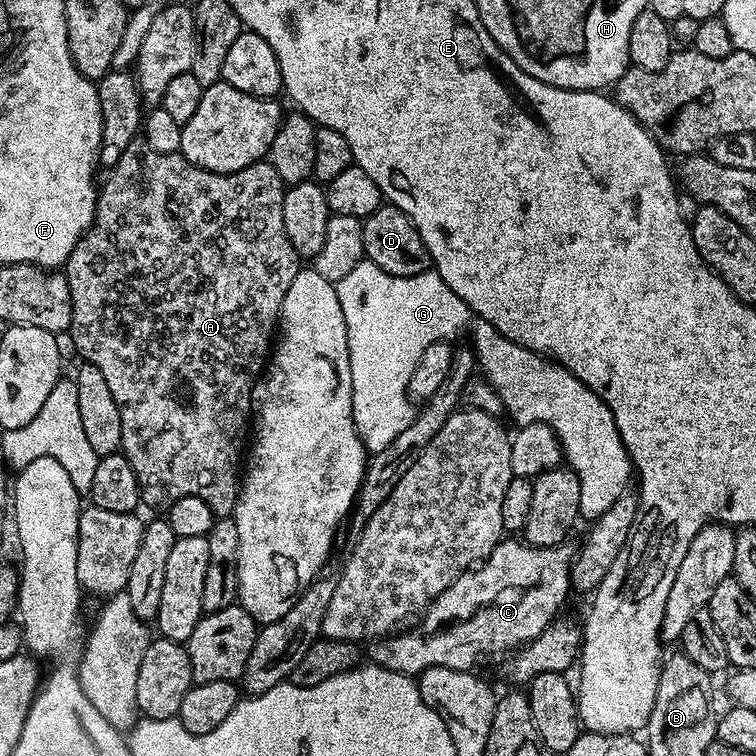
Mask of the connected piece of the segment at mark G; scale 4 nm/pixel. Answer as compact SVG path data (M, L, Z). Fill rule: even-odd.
M367 258L361 260L358 266L354 266L354 270L350 270L350 274L346 274L346 278L335 285L338 306L342 306L349 333L352 421L364 444L365 453L375 454L386 450L386 446L390 446L390 442L394 442L394 438L398 438L398 434L402 434L402 430L414 422L418 408L410 402L408 373L414 370L418 358L422 358L422 350L434 342L452 338L448 336L454 335L467 322L470 309L434 270L426 272L424 276L395 276L386 274L386 270Z

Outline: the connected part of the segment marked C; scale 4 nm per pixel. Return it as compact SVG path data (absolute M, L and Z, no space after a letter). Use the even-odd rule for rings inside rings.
M504 538L484 561L464 572L449 588L442 590L438 598L424 609L417 632L389 634L371 645L371 663L389 668L391 672L403 672L406 676L419 677L428 667L444 666L452 670L472 672L479 660L496 656L499 652L511 653L530 643L546 626L557 619L572 588L572 561L574 552L568 546L539 548L520 538Z

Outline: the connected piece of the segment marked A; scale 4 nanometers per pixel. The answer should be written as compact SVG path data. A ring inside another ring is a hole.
M137 138L130 146L126 146L126 150L122 150L118 162L107 169L108 177L102 180L98 188L96 215L92 218L92 225L79 242L71 247L66 275L72 299L70 331L74 346L87 363L96 364L98 370L102 370L110 386L110 394L114 394L114 402L118 402L122 418L120 447L130 466L134 466L145 505L164 506L183 496L197 496L211 506L217 517L229 515L235 509L242 483L242 457L246 452L246 437L250 432L250 417L254 412L252 389L269 359L270 345L274 340L274 329L280 318L280 307L286 298L286 290L290 290L290 282L294 282L296 273L302 268L301 257L297 256L290 238L286 238L286 226L282 222L286 185L272 164L265 163L263 168L264 172L208 172L204 168L196 168L179 152L155 153L143 139Z

